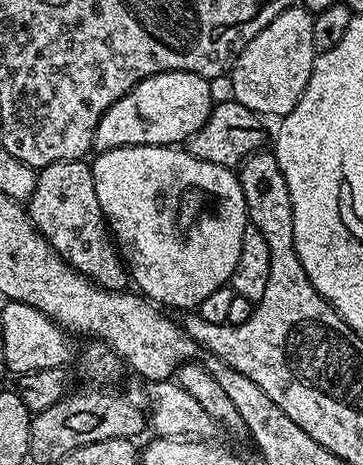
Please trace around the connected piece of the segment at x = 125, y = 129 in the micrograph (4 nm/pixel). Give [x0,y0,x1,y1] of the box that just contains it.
[92,71,214,150]

